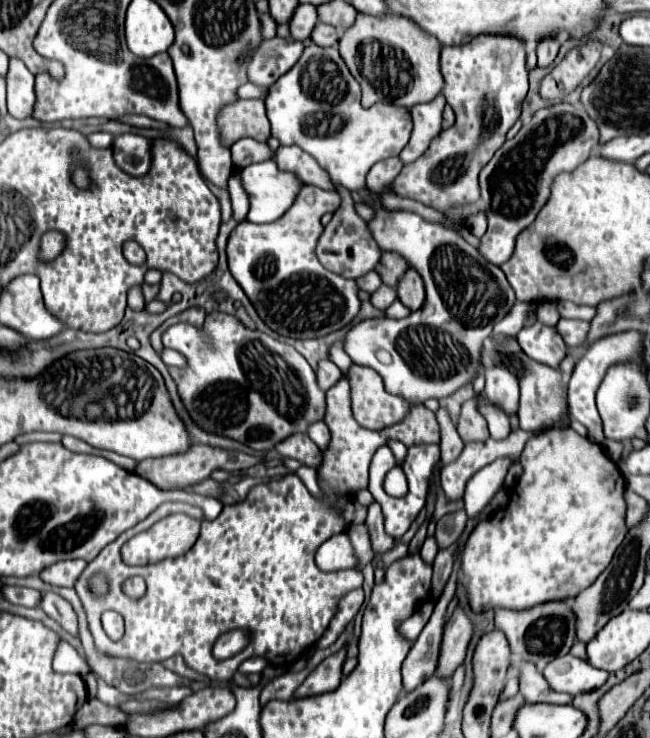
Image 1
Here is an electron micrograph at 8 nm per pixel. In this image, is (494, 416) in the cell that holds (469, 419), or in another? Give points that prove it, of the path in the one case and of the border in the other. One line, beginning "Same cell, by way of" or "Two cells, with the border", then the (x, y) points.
Two cells, with the border (474, 398), (474, 400), (476, 400), (476, 406), (479, 410), (479, 413), (481, 413), (481, 415), (485, 418), (485, 421), (487, 422), (490, 436)

